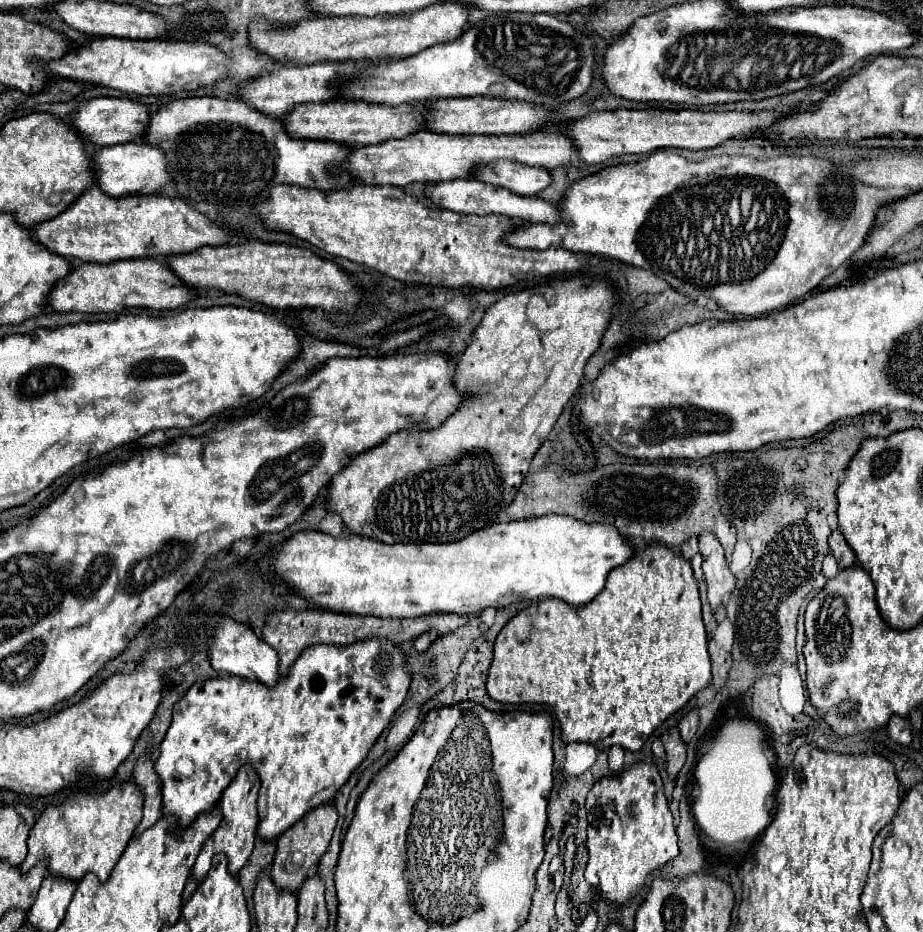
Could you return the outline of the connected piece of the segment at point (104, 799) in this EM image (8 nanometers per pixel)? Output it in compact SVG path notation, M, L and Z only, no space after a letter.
M134 782L114 786L104 794L78 792L58 806L48 806L38 822L30 830L28 856L20 866L22 874L46 860L46 872L50 876L80 882L86 874L96 874L100 882L106 882L112 868L126 850L136 826L142 820L142 794Z

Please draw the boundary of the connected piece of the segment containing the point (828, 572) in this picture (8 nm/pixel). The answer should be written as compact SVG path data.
M828 554L828 556L824 558L822 572L824 572L824 576L826 576L828 580L830 580L830 578L834 578L834 576L840 572L840 568L838 568L838 564L836 564L836 560L834 560L834 556L832 556L832 554Z

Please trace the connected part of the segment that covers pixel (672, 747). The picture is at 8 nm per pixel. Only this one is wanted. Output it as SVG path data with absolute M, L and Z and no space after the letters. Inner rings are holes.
M672 728L672 730L666 730L662 736L660 736L664 748L666 748L666 770L668 770L668 776L672 780L676 780L680 768L684 766L686 762L686 744L680 740L680 732L678 728Z

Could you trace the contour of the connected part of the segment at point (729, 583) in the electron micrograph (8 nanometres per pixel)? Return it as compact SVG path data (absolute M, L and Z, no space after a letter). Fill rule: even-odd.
M700 536L700 554L704 558L704 576L708 584L708 602L712 612L724 604L724 596L730 596L736 588L736 578L728 568L724 550L714 536Z

